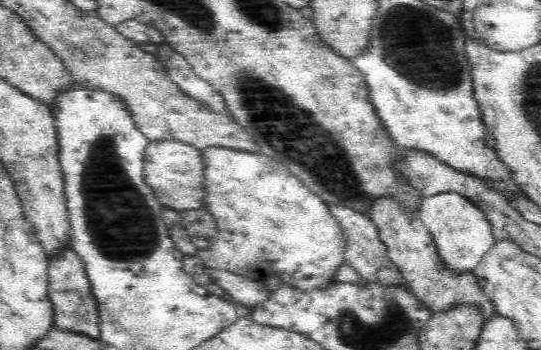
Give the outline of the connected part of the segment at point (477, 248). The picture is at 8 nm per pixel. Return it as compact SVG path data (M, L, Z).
M458 191L434 193L425 197L420 204L418 218L432 231L440 255L454 269L466 270L477 267L486 256L486 252L496 246L494 225L490 223L488 213L470 197Z

